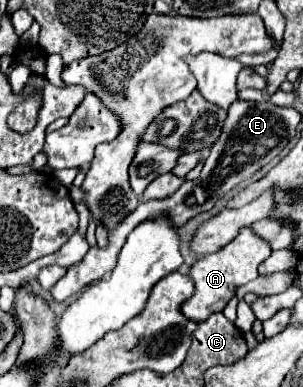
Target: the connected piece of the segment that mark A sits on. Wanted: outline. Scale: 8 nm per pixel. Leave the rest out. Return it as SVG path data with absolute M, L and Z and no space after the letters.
M241 230L241 234L233 242L229 242L225 248L199 258L189 270L189 276L195 282L195 294L185 302L183 314L187 318L203 322L211 314L221 312L227 306L227 302L235 296L235 290L239 286L257 278L257 268L259 264L265 262L265 258L269 258L269 254L271 254L269 242L265 242L253 230Z

